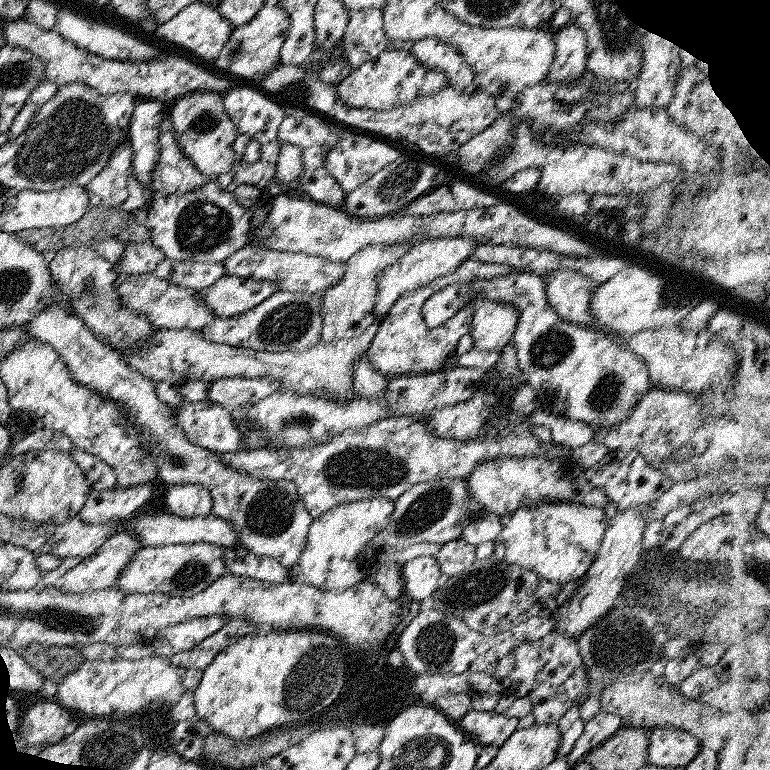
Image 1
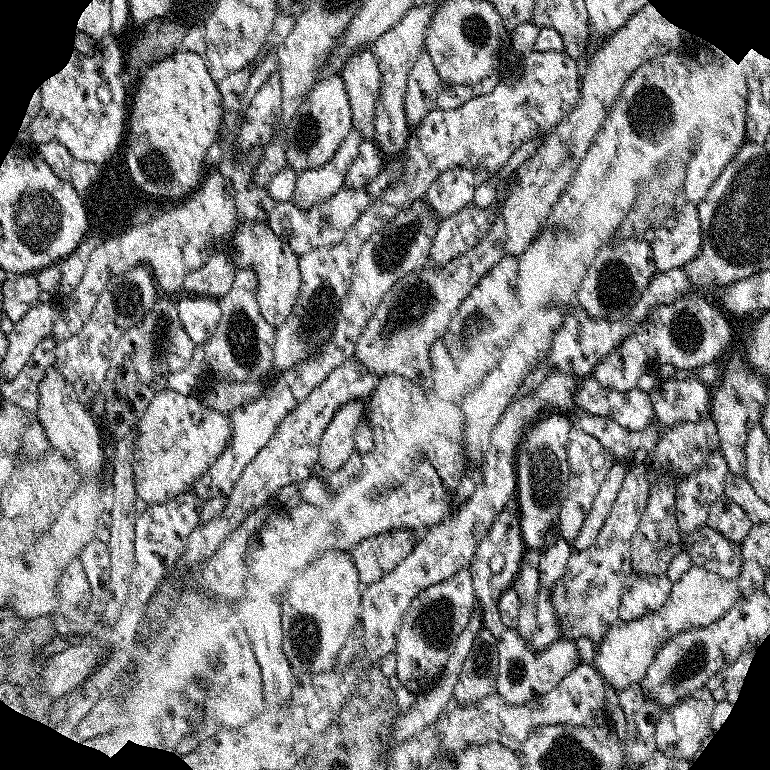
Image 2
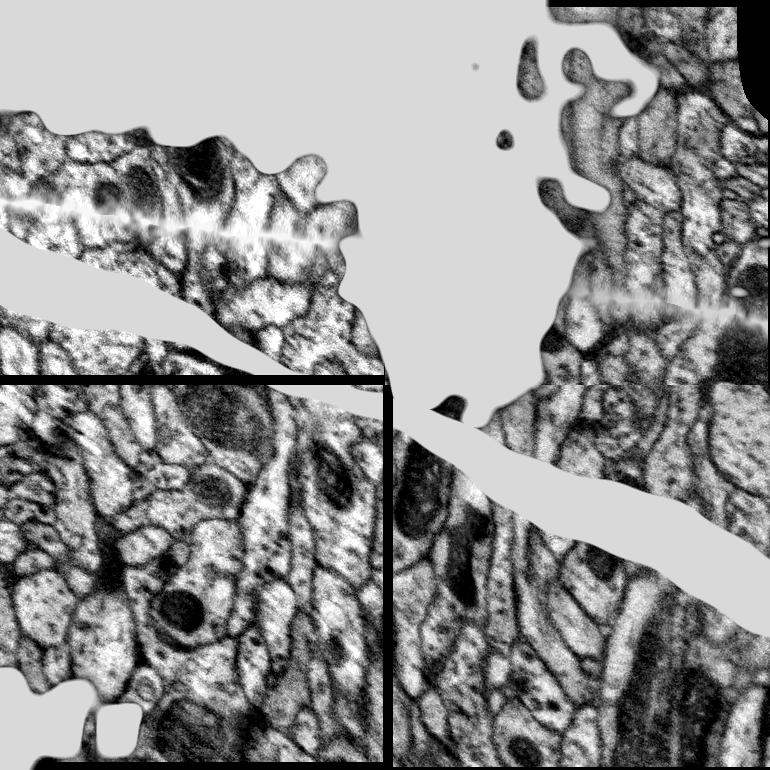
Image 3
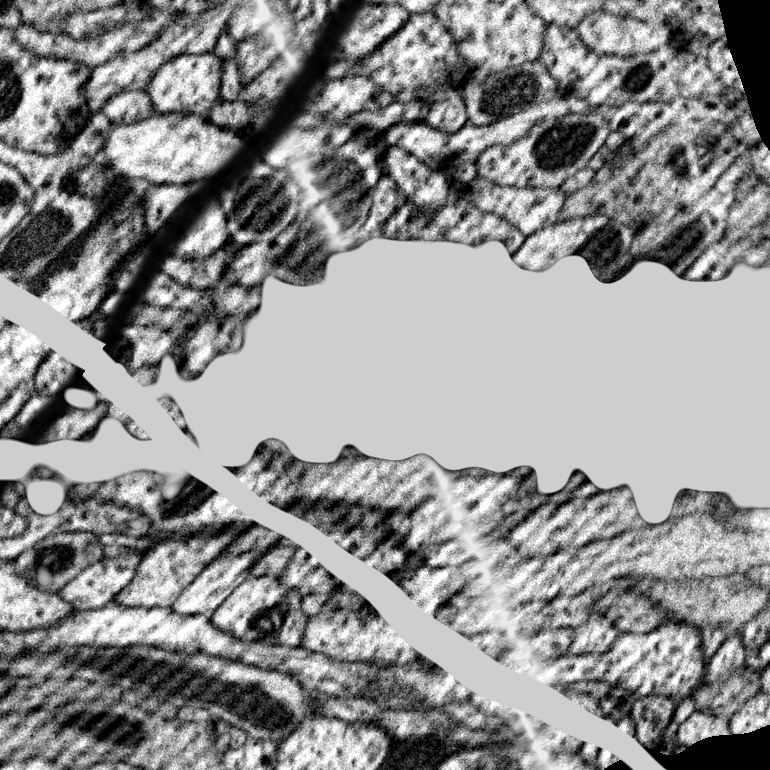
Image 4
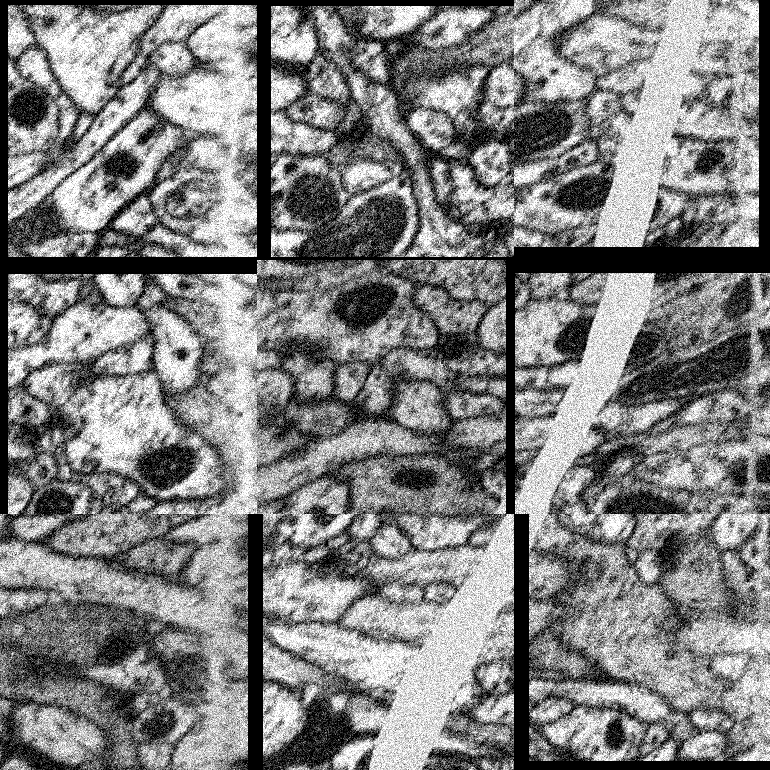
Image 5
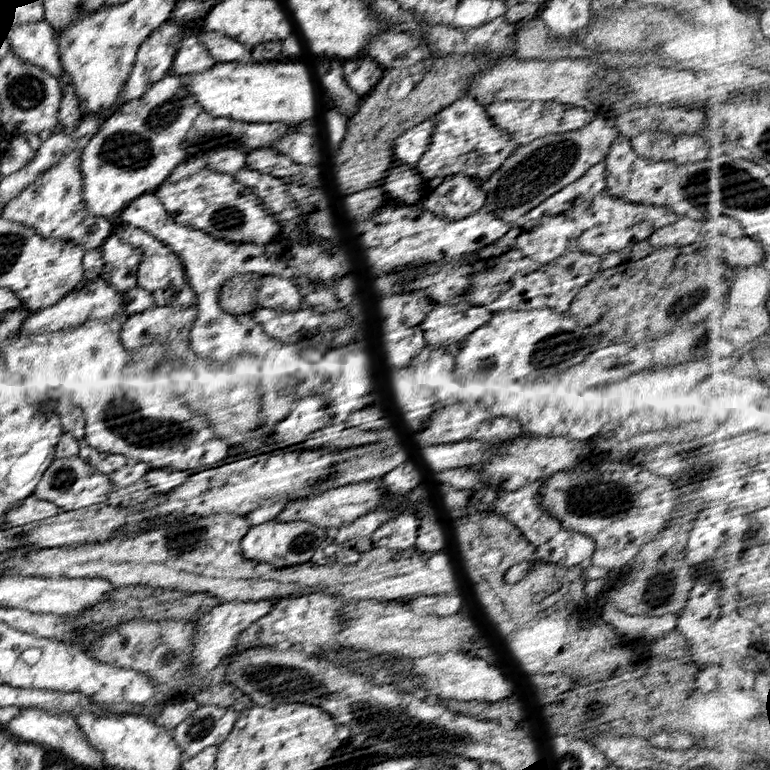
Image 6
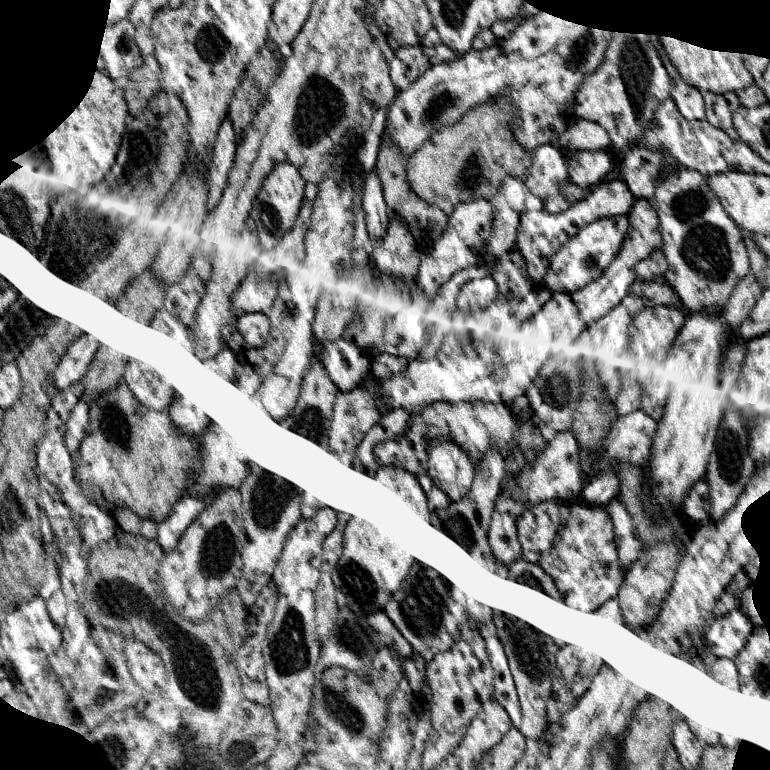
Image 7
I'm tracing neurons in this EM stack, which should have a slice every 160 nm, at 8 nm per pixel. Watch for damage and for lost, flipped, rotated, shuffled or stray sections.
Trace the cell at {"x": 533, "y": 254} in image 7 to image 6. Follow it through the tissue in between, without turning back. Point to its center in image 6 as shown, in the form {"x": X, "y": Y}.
{"x": 394, "y": 238}

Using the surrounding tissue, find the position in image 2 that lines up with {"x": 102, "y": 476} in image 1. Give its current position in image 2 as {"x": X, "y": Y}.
{"x": 443, "y": 97}

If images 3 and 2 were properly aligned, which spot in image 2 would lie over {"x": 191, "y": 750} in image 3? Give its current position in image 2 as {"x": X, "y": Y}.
{"x": 768, "y": 210}

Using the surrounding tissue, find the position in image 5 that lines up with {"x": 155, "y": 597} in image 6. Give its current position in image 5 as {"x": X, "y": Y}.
{"x": 116, "y": 604}

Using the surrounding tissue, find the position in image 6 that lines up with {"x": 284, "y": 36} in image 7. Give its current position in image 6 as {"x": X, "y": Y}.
{"x": 134, "y": 593}

